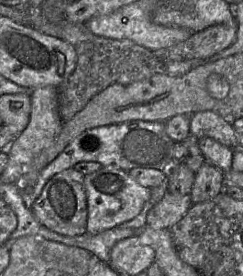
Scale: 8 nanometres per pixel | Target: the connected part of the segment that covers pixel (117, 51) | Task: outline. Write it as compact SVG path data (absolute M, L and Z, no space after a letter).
M64 22L61 25L63 40L70 43L76 52L77 62L71 75L57 87L59 114L63 123L72 119L98 93L112 84L129 84L164 72L164 63L154 53L130 40L116 40L93 34L85 23Z

